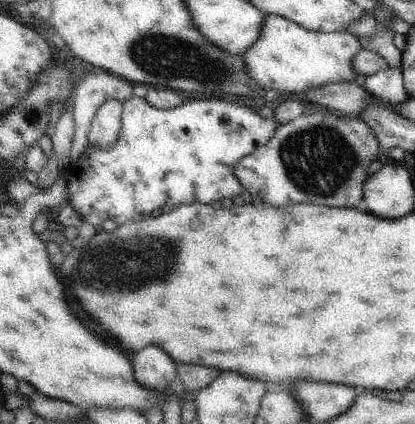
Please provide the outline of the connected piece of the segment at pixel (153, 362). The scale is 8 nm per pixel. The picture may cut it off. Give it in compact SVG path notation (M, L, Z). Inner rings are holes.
M147 346L143 352L133 356L133 372L137 376L139 386L149 390L165 392L176 385L177 368L169 354L163 354L159 346Z

